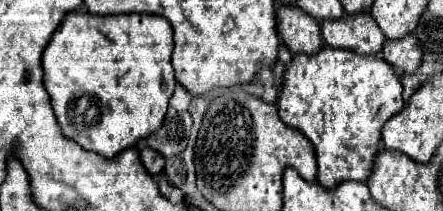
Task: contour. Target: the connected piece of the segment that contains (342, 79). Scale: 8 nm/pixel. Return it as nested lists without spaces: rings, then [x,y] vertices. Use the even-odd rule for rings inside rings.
[[[324,45],[316,55],[308,57],[304,53],[294,55],[288,71],[284,75],[284,89],[276,103],[280,119],[308,137],[316,149],[318,161],[318,183],[326,189],[334,189],[344,181],[366,183],[374,169],[374,157],[380,151],[382,125],[402,111],[402,83],[398,73],[384,59],[374,55],[356,55],[354,51],[332,49]]]

